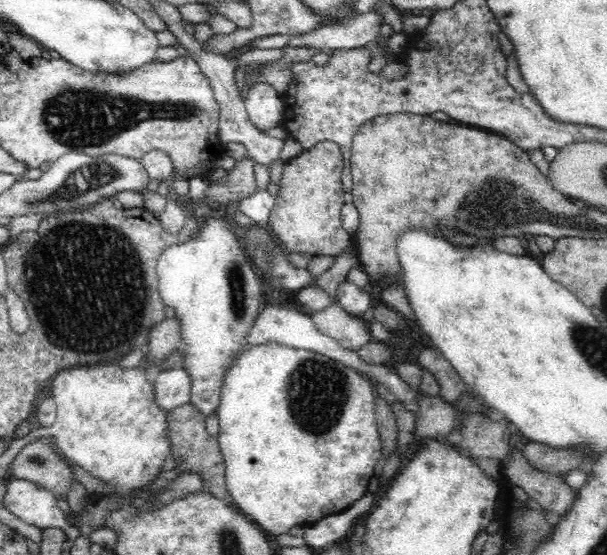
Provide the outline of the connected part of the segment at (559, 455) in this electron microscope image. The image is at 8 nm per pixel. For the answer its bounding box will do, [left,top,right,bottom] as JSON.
[522,444,590,479]

